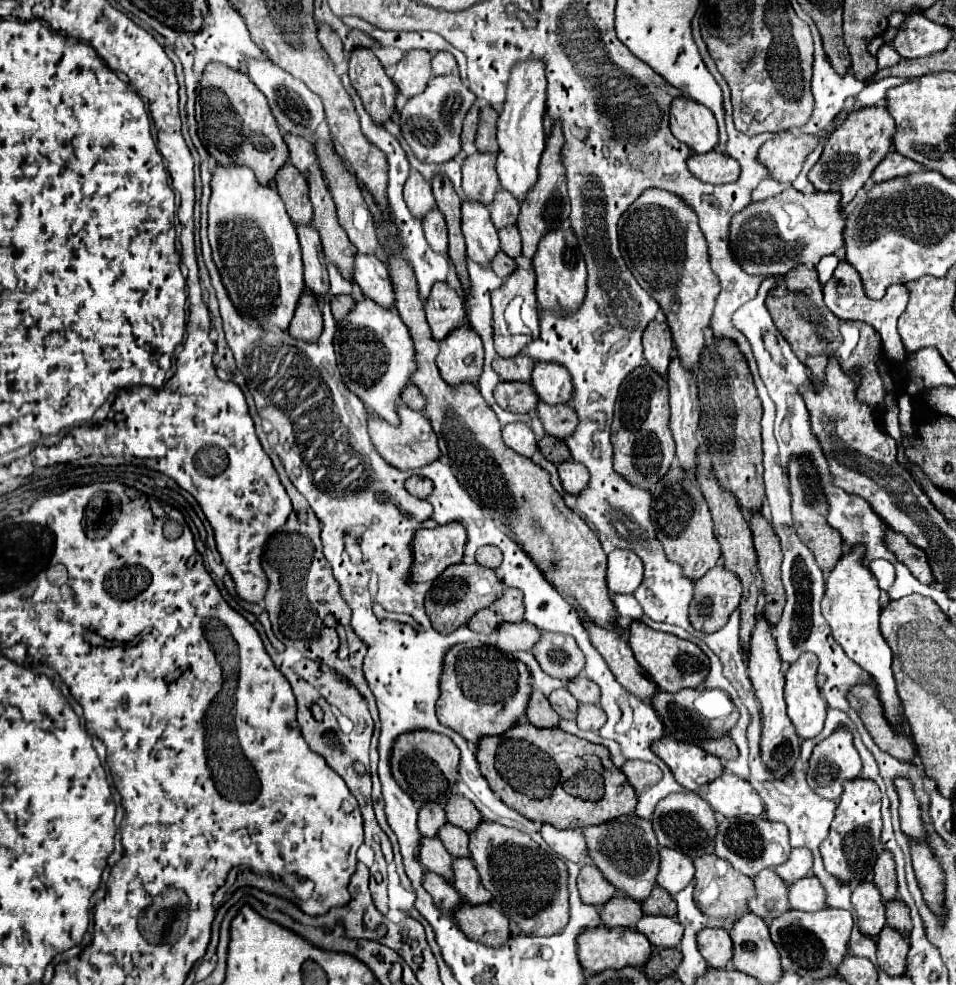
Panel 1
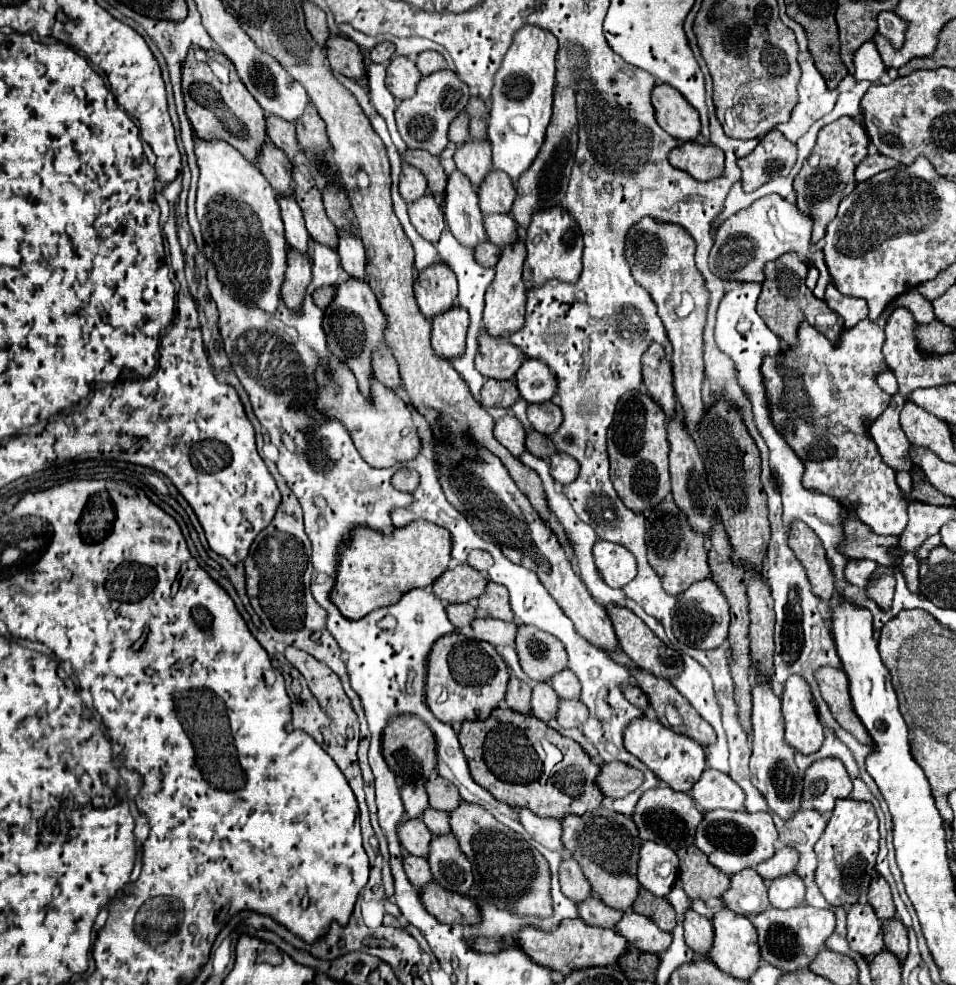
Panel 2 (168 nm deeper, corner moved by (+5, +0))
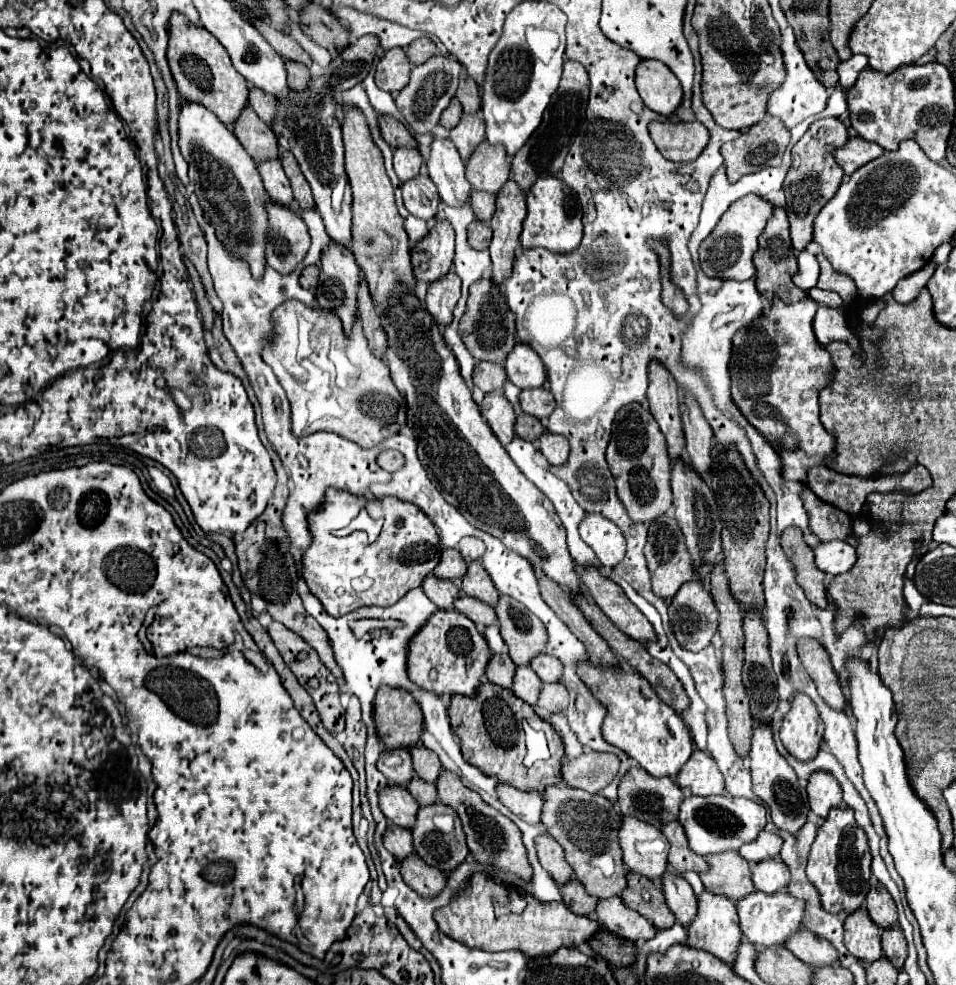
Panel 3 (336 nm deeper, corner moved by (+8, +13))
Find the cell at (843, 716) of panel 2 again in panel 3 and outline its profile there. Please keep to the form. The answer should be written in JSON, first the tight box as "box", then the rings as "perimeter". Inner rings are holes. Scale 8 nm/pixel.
{"box":[797,639,849,711],"perimeter":[[[803,639],[799,641],[797,649],[799,649],[799,659],[803,667],[807,669],[807,673],[811,675],[811,679],[815,681],[817,691],[823,697],[823,701],[831,705],[833,709],[845,711],[849,705],[843,693],[843,685],[831,665],[831,659],[825,647],[815,639]]]}

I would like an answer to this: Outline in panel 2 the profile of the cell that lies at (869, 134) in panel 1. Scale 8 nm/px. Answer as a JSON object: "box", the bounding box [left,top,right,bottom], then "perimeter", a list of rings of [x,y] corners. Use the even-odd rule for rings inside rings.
{"box":[794,116,868,244],"perimeter":[[[844,116],[828,126],[824,126],[818,132],[816,138],[816,146],[812,150],[812,156],[816,156],[814,160],[806,160],[802,170],[798,172],[798,176],[794,178],[796,184],[796,208],[800,214],[806,214],[808,218],[812,218],[814,228],[812,228],[812,242],[816,244],[818,240],[824,238],[824,230],[826,224],[830,220],[834,220],[834,214],[838,210],[838,204],[844,196],[848,196],[854,186],[854,166],[866,158],[868,154],[868,138],[866,138],[866,130],[864,126],[860,126],[858,122],[854,122],[852,118]]]}

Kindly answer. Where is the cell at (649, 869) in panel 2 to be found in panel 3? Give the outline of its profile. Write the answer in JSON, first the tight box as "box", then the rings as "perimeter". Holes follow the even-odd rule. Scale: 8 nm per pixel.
{"box":[619,817,669,879],"perimeter":[[[625,817],[619,841],[623,847],[623,861],[631,871],[647,879],[659,879],[665,873],[669,845],[657,827],[635,817]]]}

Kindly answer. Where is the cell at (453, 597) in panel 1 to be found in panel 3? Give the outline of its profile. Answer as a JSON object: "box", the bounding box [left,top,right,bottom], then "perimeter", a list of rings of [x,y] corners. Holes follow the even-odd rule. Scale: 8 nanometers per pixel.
{"box":[433,549,467,581],"perimeter":[[[445,549],[441,553],[439,565],[433,571],[435,577],[447,579],[447,581],[463,579],[463,573],[467,573],[467,563],[463,561],[463,557],[461,557],[461,553],[457,549]]]}

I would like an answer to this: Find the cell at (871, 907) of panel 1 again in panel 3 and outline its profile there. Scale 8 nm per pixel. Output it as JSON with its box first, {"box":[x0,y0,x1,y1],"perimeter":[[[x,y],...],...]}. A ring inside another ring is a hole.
{"box":[845,909,883,963],"perimeter":[[[859,909],[859,913],[849,913],[845,919],[845,947],[851,955],[867,963],[883,955],[881,933],[883,929],[879,929],[875,921],[871,921],[867,909]]]}

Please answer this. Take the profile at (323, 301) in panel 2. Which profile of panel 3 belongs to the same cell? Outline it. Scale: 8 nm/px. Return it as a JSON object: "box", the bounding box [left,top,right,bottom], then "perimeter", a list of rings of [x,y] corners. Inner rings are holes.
{"box":[299,265,319,291],"perimeter":[[[315,265],[305,267],[305,269],[303,269],[303,275],[301,275],[301,279],[299,279],[299,283],[301,283],[305,289],[315,291],[315,287],[317,287],[317,283],[319,283],[319,267],[315,267]]]}

